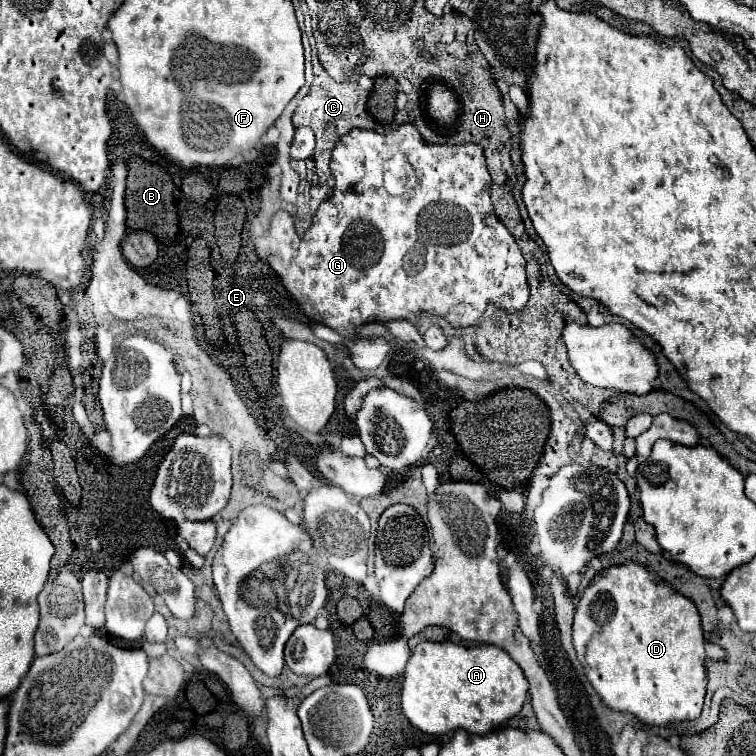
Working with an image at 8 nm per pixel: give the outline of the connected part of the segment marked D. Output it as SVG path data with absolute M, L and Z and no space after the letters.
M626 562L610 566L592 580L576 606L572 642L588 682L610 710L628 712L648 726L696 720L702 714L706 696L706 652L698 608L642 564Z

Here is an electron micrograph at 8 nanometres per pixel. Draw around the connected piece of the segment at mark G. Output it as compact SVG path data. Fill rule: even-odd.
M402 124L398 130L390 132L390 134L378 134L372 130L360 130L360 128L352 128L350 132L346 132L346 136L342 136L342 140L338 140L338 144L332 150L332 158L330 158L330 170L334 176L334 188L332 188L332 196L326 198L313 217L310 228L304 232L304 236L296 234L294 228L294 258L284 258L286 252L292 254L292 226L294 220L286 210L278 210L272 220L270 226L264 236L258 240L258 255L262 260L266 260L272 270L278 274L282 286L290 292L290 296L294 300L298 300L298 308L312 320L318 324L324 324L328 328L332 328L334 332L338 332L340 336L352 336L360 330L360 326L368 324L368 322L388 322L388 320L400 320L400 318L412 318L416 312L424 310L424 312L432 312L432 314L440 314L444 318L448 318L448 322L452 326L472 326L484 312L486 304L496 304L496 306L504 306L510 312L520 310L526 302L528 302L528 282L526 282L526 272L524 272L524 256L518 248L518 244L514 242L512 234L504 228L504 224L498 222L498 218L494 216L494 206L490 200L490 188L492 188L492 178L490 172L486 168L484 162L484 150L480 144L476 142L464 142L464 144L428 144L422 140L418 128L412 128L412 124Z

